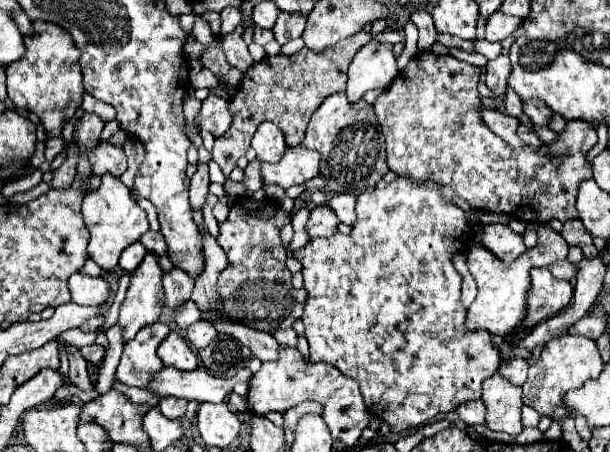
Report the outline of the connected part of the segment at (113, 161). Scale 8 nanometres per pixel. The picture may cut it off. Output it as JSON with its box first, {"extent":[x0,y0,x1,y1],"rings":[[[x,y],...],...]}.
{"extent":[90,142,126,178],"rings":[[[100,142],[94,150],[90,150],[90,164],[96,176],[112,174],[118,178],[126,170],[126,154],[110,142]]]}

